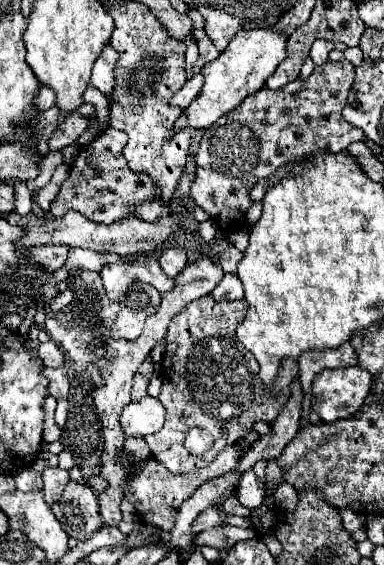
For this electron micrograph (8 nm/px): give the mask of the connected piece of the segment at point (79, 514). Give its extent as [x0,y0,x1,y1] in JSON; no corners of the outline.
[52,483,102,539]

